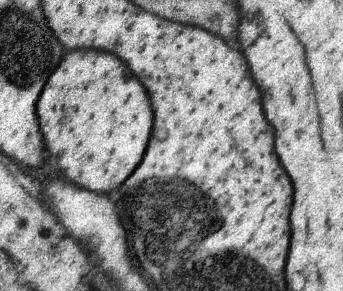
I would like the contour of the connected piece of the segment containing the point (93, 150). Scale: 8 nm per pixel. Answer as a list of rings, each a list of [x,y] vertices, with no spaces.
[[[76,50],[76,52],[70,52],[64,58],[64,64],[60,64],[60,68],[56,68],[56,76],[52,76],[52,84],[48,84],[48,88],[44,88],[44,96],[40,96],[38,114],[40,114],[40,128],[44,128],[46,150],[52,156],[58,158],[58,166],[56,168],[70,182],[76,182],[78,186],[94,190],[94,192],[110,192],[110,190],[118,188],[138,168],[138,164],[144,158],[144,152],[146,152],[146,146],[148,146],[148,140],[150,140],[150,134],[152,134],[152,120],[154,120],[152,108],[150,108],[150,98],[148,98],[144,86],[136,80],[136,76],[132,76],[130,70],[126,68],[126,64],[122,64],[122,60],[118,60],[116,56],[106,54],[106,52],[96,52],[96,50]]]

